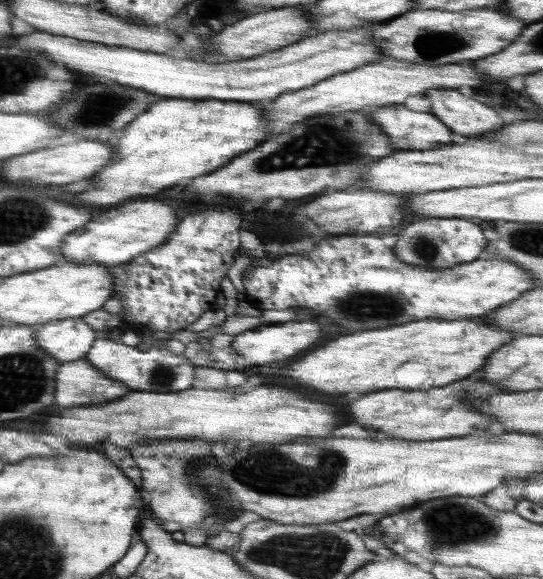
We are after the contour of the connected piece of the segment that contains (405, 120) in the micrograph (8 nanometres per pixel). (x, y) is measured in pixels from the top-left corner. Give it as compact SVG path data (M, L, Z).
M387 106L381 108L379 112L375 112L375 116L369 116L375 122L375 118L379 118L377 124L381 130L387 130L387 134L391 134L391 143L397 144L403 150L429 150L429 148L439 148L441 144L449 144L449 142L465 142L465 136L459 136L455 132L451 132L441 120L437 120L433 114L423 114L423 112L413 112L405 106Z

